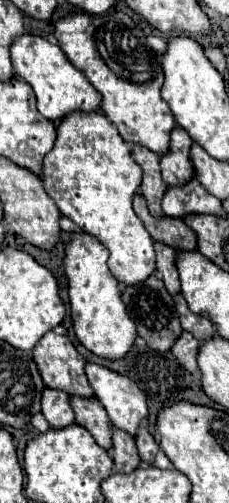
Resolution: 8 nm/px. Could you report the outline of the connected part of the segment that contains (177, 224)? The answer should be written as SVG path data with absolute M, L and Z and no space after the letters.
M141 194L133 198L133 208L137 216L143 220L147 232L151 234L153 240L161 240L169 244L171 248L181 248L181 250L195 250L197 248L197 236L195 232L181 220L181 218L153 218L147 210L147 202Z

